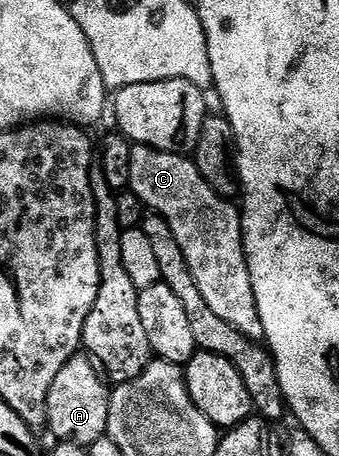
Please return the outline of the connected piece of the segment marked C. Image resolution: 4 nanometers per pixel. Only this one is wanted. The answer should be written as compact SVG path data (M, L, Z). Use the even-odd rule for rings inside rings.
M133 144L130 155L130 189L136 194L141 206L148 205L153 214L168 220L170 231L174 231L174 239L178 239L178 247L182 247L182 255L186 255L188 270L196 280L202 299L206 299L206 307L246 337L263 338L264 328L258 315L258 303L254 299L254 287L250 279L248 256L244 253L244 222L239 208L232 206L231 200L218 196L202 179L195 160L191 156L180 157L179 152L167 153L152 149L149 145Z

